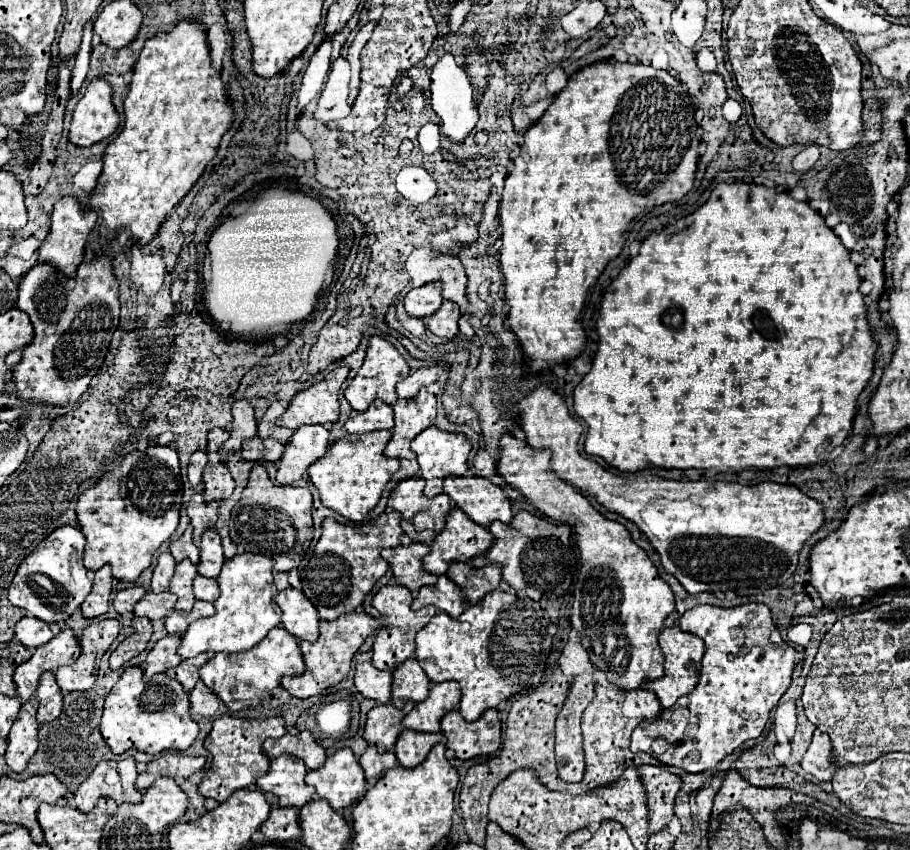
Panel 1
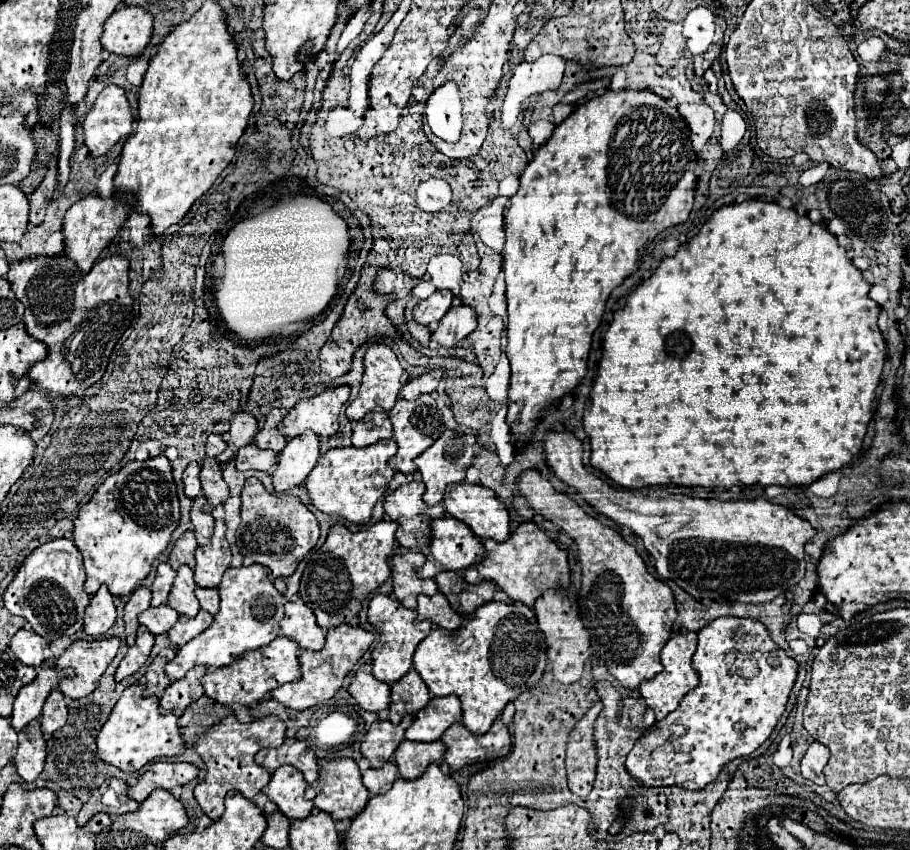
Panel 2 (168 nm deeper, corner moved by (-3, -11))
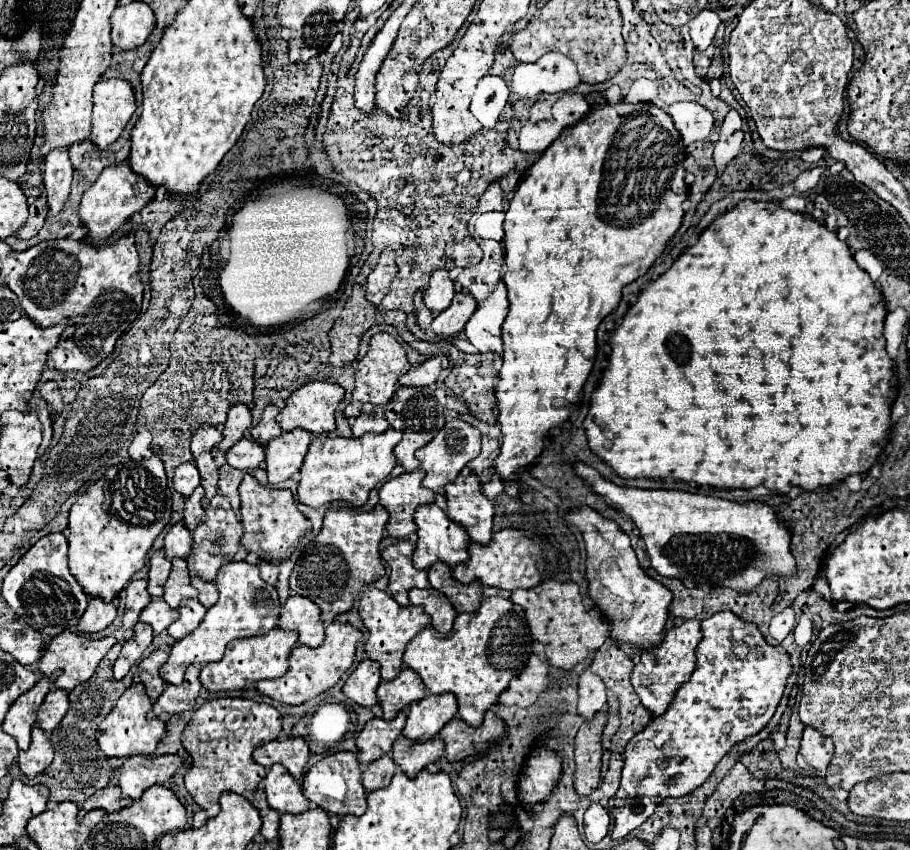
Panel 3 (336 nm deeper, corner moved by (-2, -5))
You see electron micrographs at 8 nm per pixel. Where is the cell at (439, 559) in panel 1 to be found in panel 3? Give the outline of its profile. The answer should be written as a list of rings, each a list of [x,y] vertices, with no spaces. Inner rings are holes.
[[[435,503],[431,505],[421,505],[415,509],[415,525],[417,525],[417,549],[413,553],[413,565],[417,569],[429,569],[433,563],[443,561],[449,567],[455,567],[457,563],[463,563],[469,559],[467,547],[469,547],[469,537],[463,527],[459,527],[455,521],[451,521],[443,509],[439,509]]]

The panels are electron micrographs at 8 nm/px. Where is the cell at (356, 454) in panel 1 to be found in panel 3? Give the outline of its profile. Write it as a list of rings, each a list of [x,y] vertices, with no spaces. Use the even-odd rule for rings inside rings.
[[[389,429],[385,433],[367,433],[359,439],[351,437],[313,437],[305,461],[301,465],[301,481],[297,497],[303,505],[321,507],[335,501],[345,501],[361,507],[369,491],[385,481],[391,469],[397,465],[393,447],[401,441],[401,431]]]

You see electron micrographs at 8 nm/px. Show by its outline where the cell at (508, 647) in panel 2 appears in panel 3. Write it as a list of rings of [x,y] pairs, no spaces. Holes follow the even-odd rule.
[[[487,597],[481,601],[479,611],[457,615],[449,635],[439,635],[433,627],[415,635],[407,643],[403,663],[421,677],[431,693],[455,693],[461,719],[477,727],[485,711],[497,703],[499,693],[527,665],[531,647],[533,641],[523,619],[523,609],[509,599]]]

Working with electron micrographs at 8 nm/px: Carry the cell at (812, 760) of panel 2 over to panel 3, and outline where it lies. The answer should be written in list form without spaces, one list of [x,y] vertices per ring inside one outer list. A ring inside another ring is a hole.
[[[805,727],[801,737],[801,747],[797,753],[797,763],[801,769],[815,777],[825,777],[825,769],[833,755],[833,741],[821,735],[813,727]]]

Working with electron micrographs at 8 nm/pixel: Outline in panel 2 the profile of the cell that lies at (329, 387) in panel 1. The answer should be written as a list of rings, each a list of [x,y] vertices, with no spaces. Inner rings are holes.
[[[340,385],[316,397],[298,401],[282,419],[280,433],[292,439],[310,429],[320,437],[332,437],[334,433],[338,433],[338,413],[340,407],[348,401],[348,397],[350,387]]]

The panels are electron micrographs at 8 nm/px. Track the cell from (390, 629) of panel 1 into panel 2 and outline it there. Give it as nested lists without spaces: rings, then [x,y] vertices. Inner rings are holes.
[[[374,595],[368,607],[368,621],[372,623],[374,631],[378,633],[378,643],[372,651],[372,665],[374,665],[374,675],[392,685],[396,683],[400,677],[404,677],[410,667],[412,667],[412,657],[414,651],[418,647],[418,643],[428,637],[428,633],[432,631],[432,623],[426,621],[418,621],[418,613],[412,609],[406,609],[400,601],[396,601],[396,597],[390,595]]]

